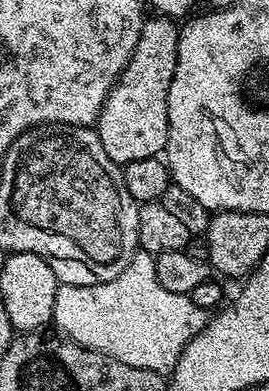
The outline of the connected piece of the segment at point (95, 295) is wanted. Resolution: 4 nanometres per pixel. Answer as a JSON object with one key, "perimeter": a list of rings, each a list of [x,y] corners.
{"perimeter":[[[139,249],[128,268],[124,268],[124,272],[116,276],[116,280],[108,280],[95,286],[59,285],[53,325],[59,326],[62,329],[59,331],[71,342],[84,348],[107,354],[116,360],[124,360],[124,364],[132,364],[132,368],[144,368],[148,372],[169,375],[187,342],[205,328],[208,312],[204,308],[196,308],[188,294],[168,292],[168,288],[160,288],[160,280],[156,280],[154,271],[154,260],[155,255]]]}

